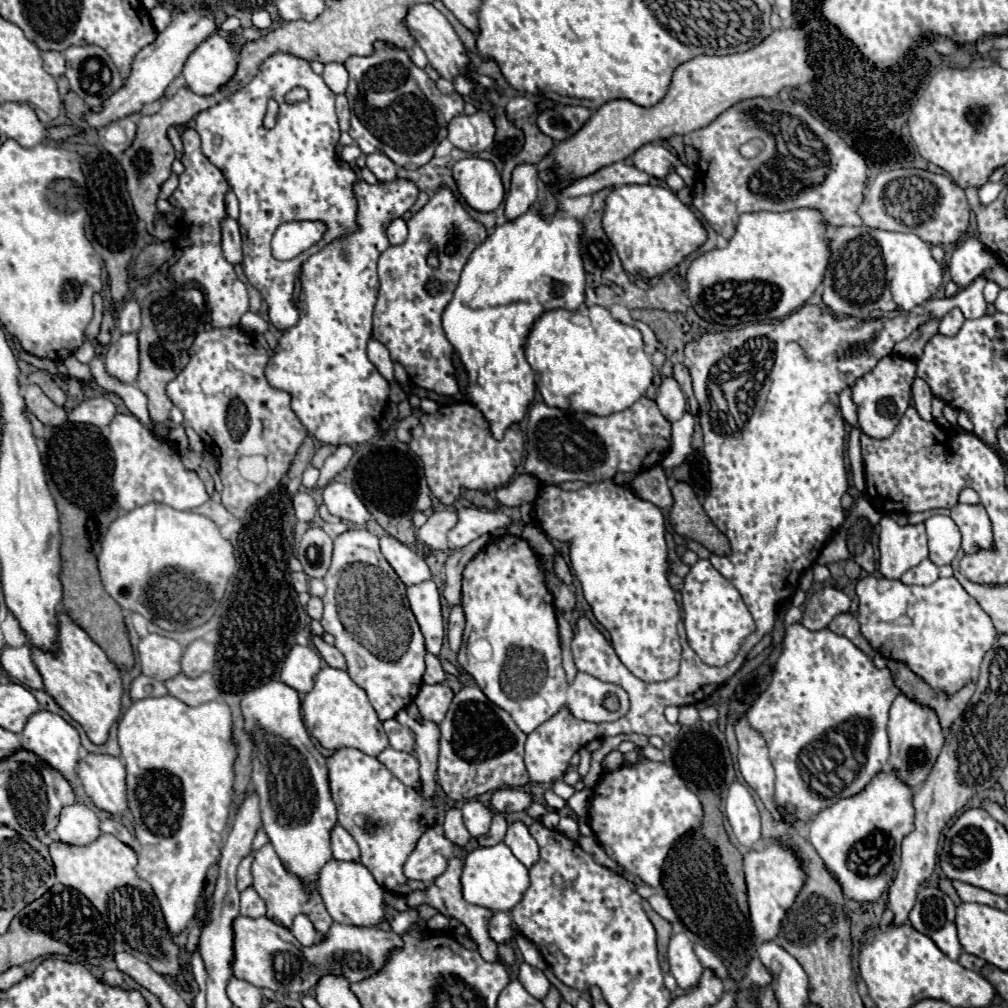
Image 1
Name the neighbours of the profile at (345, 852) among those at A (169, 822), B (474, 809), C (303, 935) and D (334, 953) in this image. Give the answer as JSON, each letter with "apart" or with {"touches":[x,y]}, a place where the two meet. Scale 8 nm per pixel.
{"A":"apart","B":"apart","C":"apart","D":"apart"}

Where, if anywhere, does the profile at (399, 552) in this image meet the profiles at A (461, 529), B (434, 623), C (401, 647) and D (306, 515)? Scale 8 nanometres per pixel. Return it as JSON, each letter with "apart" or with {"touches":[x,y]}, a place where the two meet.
{"A":"apart","B":{"touches":[418,583]},"C":{"touches":[389,563]},"D":"apart"}

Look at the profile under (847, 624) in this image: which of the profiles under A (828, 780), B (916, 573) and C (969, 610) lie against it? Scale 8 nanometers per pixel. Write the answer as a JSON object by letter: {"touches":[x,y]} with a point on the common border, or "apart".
{"A":{"touches":[850,640]},"B":"apart","C":{"touches":[863,634]}}

